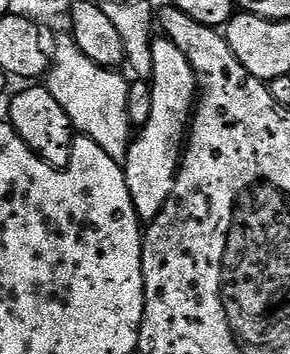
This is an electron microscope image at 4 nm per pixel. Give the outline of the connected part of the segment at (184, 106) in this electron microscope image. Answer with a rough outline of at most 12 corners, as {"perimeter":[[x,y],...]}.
{"perimeter":[[151,46],[151,118],[123,162],[142,222],[175,186],[199,95],[187,54]]}

